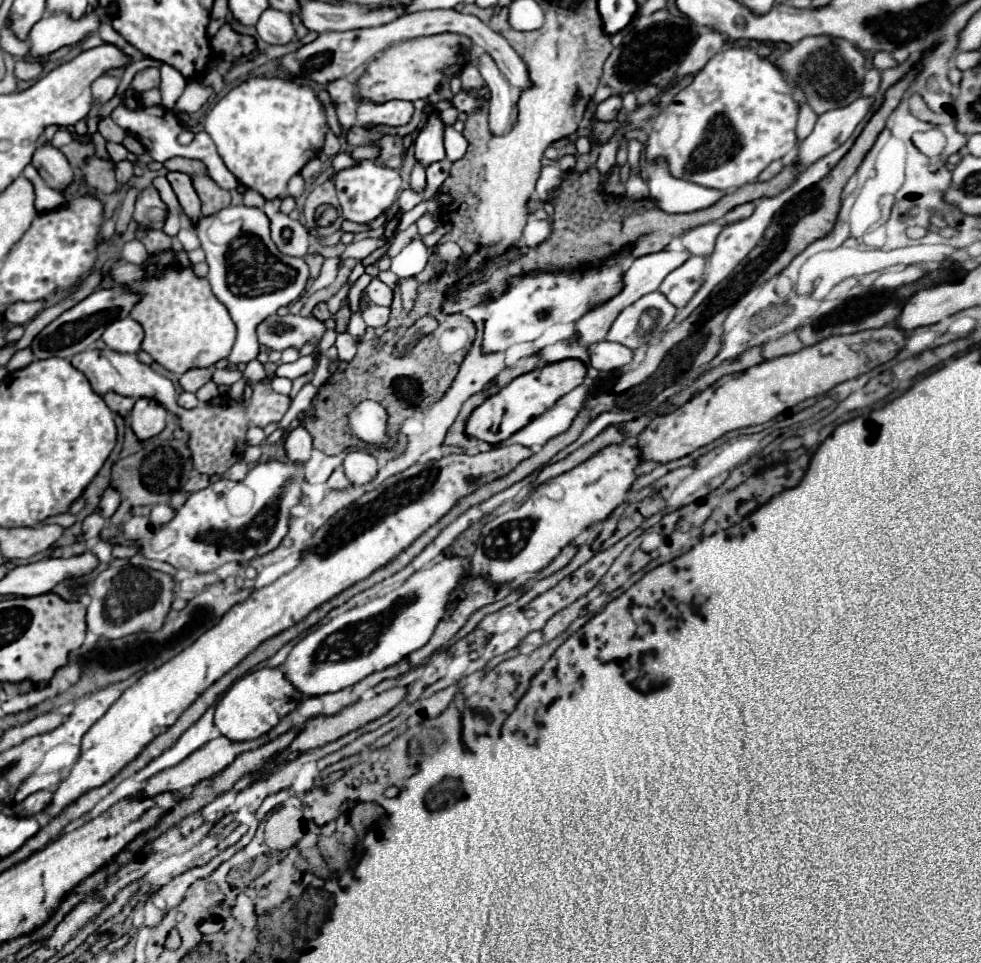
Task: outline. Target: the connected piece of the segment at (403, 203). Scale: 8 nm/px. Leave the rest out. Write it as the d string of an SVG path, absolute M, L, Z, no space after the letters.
M402 190L400 196L398 196L398 206L400 206L402 212L412 210L412 208L414 208L416 204L420 204L420 202L422 202L422 196L416 194L414 190Z

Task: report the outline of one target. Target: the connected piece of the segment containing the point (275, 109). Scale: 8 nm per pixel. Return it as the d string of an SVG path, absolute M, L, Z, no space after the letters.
M250 78L232 88L206 116L204 130L214 140L228 170L266 200L286 194L288 180L322 150L328 130L316 92L282 78Z

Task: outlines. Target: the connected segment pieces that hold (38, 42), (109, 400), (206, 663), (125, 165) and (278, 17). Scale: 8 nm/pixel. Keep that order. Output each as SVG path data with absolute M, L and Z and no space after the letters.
M116 6L110 8L96 8L90 14L84 14L80 20L72 20L68 14L46 14L38 24L34 24L32 32L28 34L30 42L30 56L32 58L44 58L50 52L76 44L82 38L94 34L98 30L98 24L104 16L116 14Z
M110 392L110 394L104 396L104 402L106 402L106 406L108 406L112 412L120 414L122 418L126 418L126 416L132 412L136 400L134 400L134 398L126 398L126 396L120 396L120 394Z
M520 444L494 446L492 450L476 456L450 454L436 462L414 464L402 474L388 478L380 488L366 492L370 496L362 496L354 502L354 514L350 514L350 520L344 522L342 516L334 526L330 526L324 538L308 548L298 568L280 576L272 584L254 590L246 602L236 604L192 646L162 664L158 670L144 674L120 696L116 704L112 704L112 708L84 734L78 762L60 782L52 802L48 804L50 816L58 816L82 794L112 780L158 734L170 728L178 716L200 696L200 692L220 680L264 640L288 630L320 604L386 566L420 534L436 524L460 498L472 494L492 480L506 476L532 454L534 452L530 448Z
M122 160L122 162L116 164L116 180L118 180L118 188L122 188L122 186L128 184L128 180L132 178L132 168L134 168L134 164L128 162L128 160Z
M268 8L264 16L260 16L256 30L258 30L258 36L268 44L288 44L296 36L290 16L274 8Z

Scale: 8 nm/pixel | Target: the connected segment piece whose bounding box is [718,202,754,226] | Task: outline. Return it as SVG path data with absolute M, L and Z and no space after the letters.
M748 202L748 204L742 204L742 206L736 206L736 208L732 208L724 218L722 218L722 222L718 222L718 224L734 224L734 222L740 222L740 220L744 220L744 218L748 218L748 216L752 216L752 212L754 212L754 204L752 202Z

